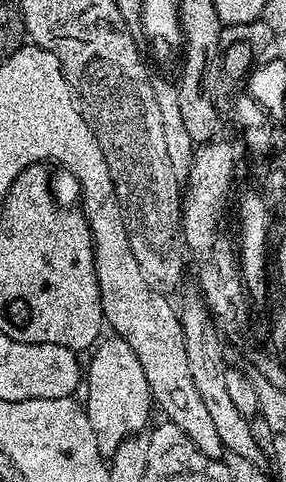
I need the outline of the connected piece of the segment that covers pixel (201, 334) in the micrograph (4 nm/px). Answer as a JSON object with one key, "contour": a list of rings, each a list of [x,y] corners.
{"contour":[[[197,300],[186,311],[183,309],[180,317],[184,328],[184,348],[188,348],[188,368],[191,369],[192,380],[200,391],[200,400],[204,400],[204,405],[212,416],[216,433],[220,435],[223,447],[231,454],[261,463],[264,456],[254,439],[254,433],[250,427],[251,419],[245,418],[228,397],[228,387],[224,384],[228,363],[222,359],[224,343],[215,330],[214,315],[201,301]]]}

